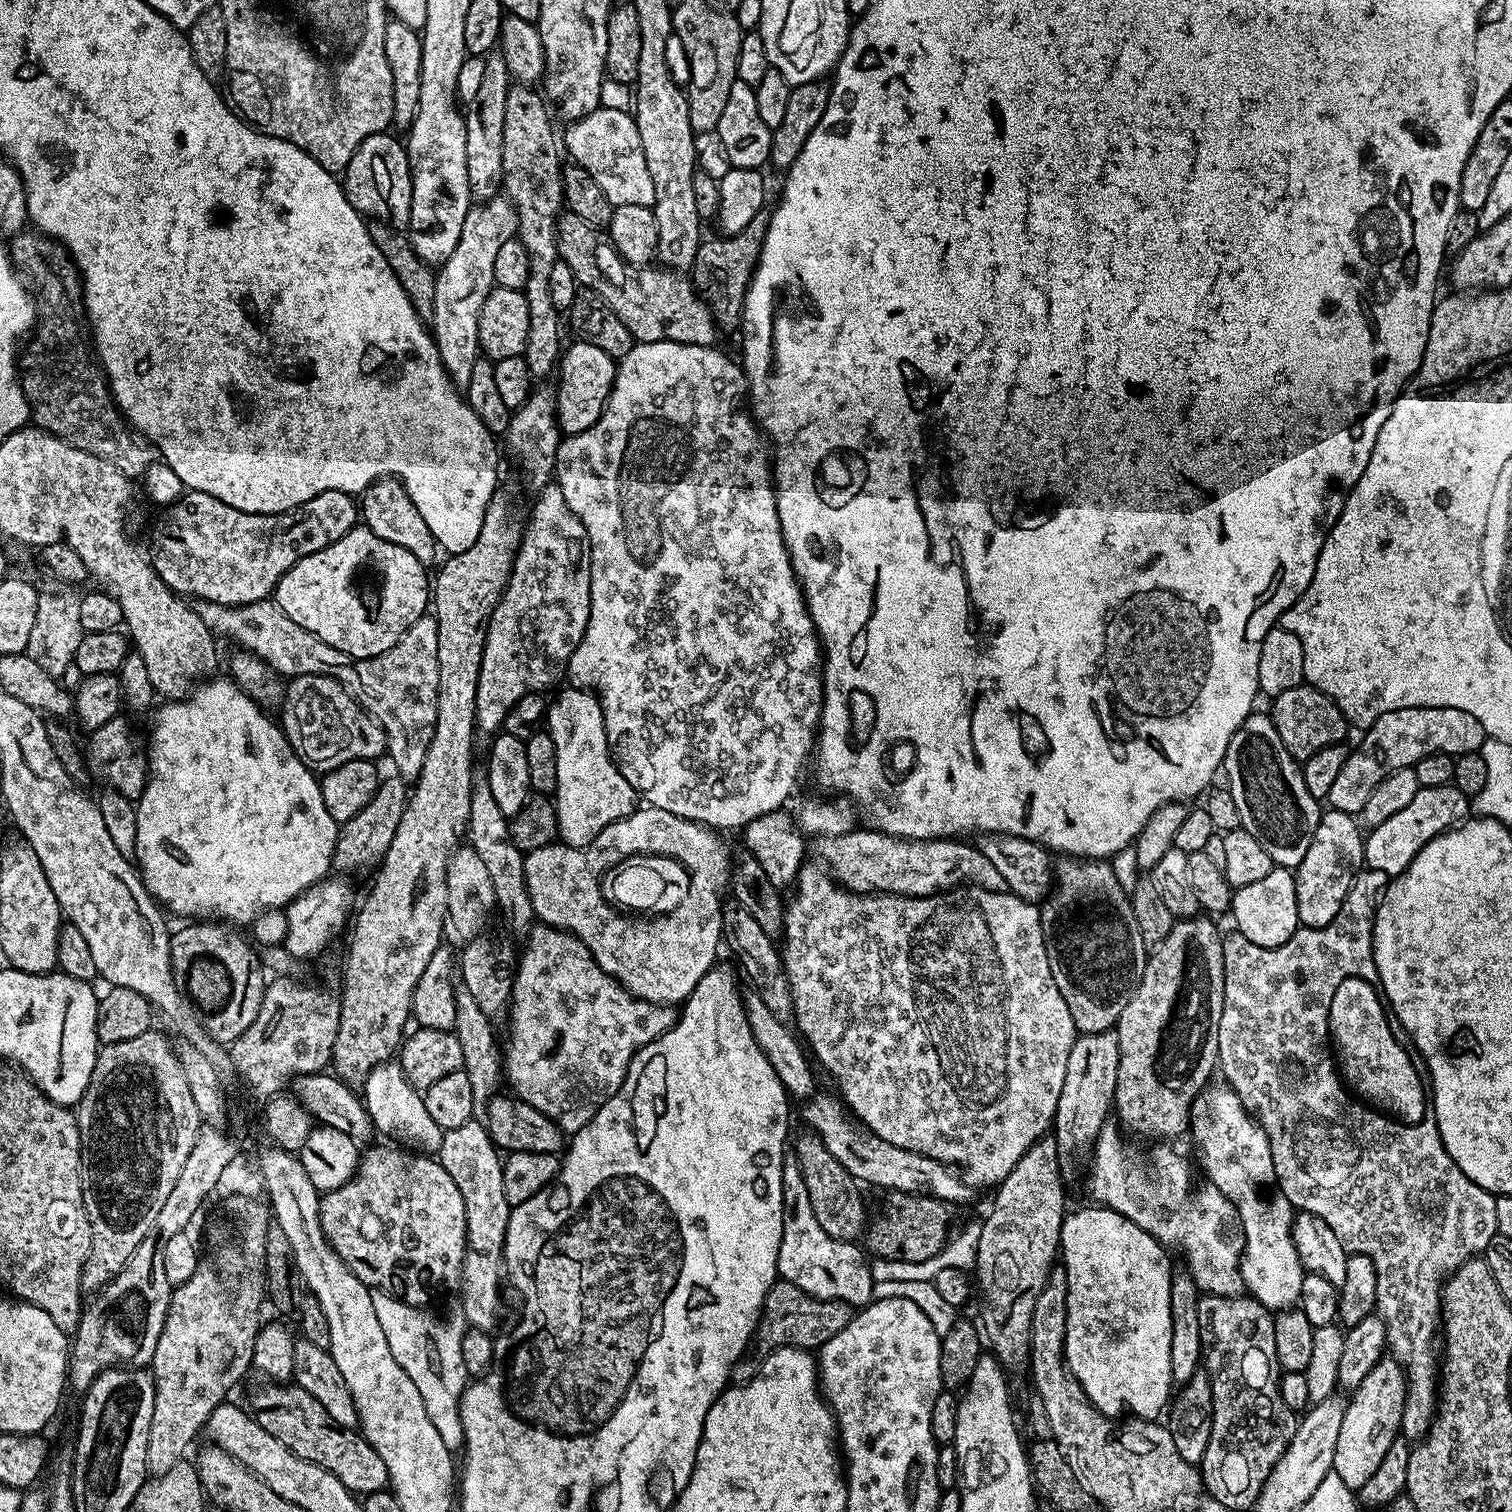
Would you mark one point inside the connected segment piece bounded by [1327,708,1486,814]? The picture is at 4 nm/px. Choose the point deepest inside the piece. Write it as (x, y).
(1396, 741)

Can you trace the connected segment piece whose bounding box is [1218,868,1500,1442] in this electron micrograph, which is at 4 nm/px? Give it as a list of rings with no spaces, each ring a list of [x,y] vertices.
[[[1369,868],[1361,869],[1357,873],[1355,879],[1352,880],[1350,890],[1347,891],[1346,898],[1343,899],[1342,906],[1339,907],[1338,914],[1331,919],[1324,927],[1320,928],[1306,928],[1300,927],[1291,936],[1291,938],[1286,941],[1282,946],[1277,948],[1263,948],[1262,946],[1254,946],[1254,942],[1250,942],[1250,938],[1246,938],[1241,932],[1232,930],[1229,931],[1230,934],[1225,933],[1223,935],[1224,945],[1222,946],[1222,958],[1224,959],[1224,1005],[1222,1006],[1222,1018],[1218,1018],[1218,1068],[1222,1073],[1224,1071],[1223,1079],[1227,1084],[1234,1089],[1238,1094],[1238,1098],[1244,1103],[1244,1108],[1247,1112],[1253,1113],[1257,1120],[1260,1122],[1260,1129],[1266,1134],[1266,1138],[1270,1142],[1270,1154],[1274,1158],[1274,1170],[1276,1171],[1276,1183],[1280,1185],[1282,1194],[1291,1202],[1293,1209],[1299,1210],[1300,1212],[1308,1212],[1312,1216],[1317,1216],[1324,1222],[1327,1226],[1330,1226],[1331,1230],[1334,1230],[1334,1234],[1338,1236],[1344,1247],[1349,1253],[1359,1254],[1370,1258],[1374,1264],[1374,1270],[1376,1271],[1376,1277],[1378,1278],[1378,1288],[1376,1290],[1376,1312],[1378,1313],[1381,1320],[1384,1321],[1386,1326],[1386,1334],[1388,1335],[1387,1347],[1390,1349],[1391,1355],[1395,1359],[1400,1361],[1400,1367],[1404,1369],[1406,1373],[1406,1379],[1408,1382],[1408,1393],[1404,1399],[1404,1417],[1400,1419],[1400,1426],[1402,1429],[1403,1439],[1409,1442],[1419,1442],[1423,1440],[1424,1435],[1428,1433],[1428,1428],[1432,1425],[1432,1417],[1436,1414],[1436,1405],[1438,1403],[1438,1356],[1432,1353],[1432,1339],[1437,1339],[1438,1329],[1442,1324],[1442,1289],[1444,1287],[1445,1280],[1452,1275],[1456,1269],[1461,1268],[1467,1260],[1479,1257],[1484,1254],[1487,1247],[1490,1246],[1491,1239],[1497,1236],[1498,1228],[1496,1228],[1496,1223],[1499,1222],[1500,1216],[1496,1213],[1496,1203],[1498,1203],[1497,1197],[1493,1193],[1488,1192],[1482,1186],[1478,1186],[1474,1182],[1470,1182],[1470,1178],[1466,1178],[1466,1174],[1462,1174],[1462,1170],[1454,1162],[1454,1158],[1450,1158],[1450,1154],[1446,1150],[1446,1146],[1442,1142],[1442,1138],[1438,1134],[1438,1126],[1436,1125],[1436,1117],[1428,1114],[1425,1115],[1424,1119],[1417,1122],[1417,1124],[1401,1124],[1399,1120],[1393,1120],[1375,1110],[1371,1107],[1365,1106],[1359,1099],[1353,1098],[1350,1095],[1349,1089],[1345,1087],[1342,1083],[1341,1077],[1338,1075],[1337,1065],[1334,1063],[1334,1052],[1330,1047],[1330,1033],[1328,1031],[1328,1015],[1330,1014],[1330,1002],[1334,998],[1334,990],[1338,990],[1340,983],[1344,981],[1348,976],[1360,976],[1363,974],[1365,977],[1372,978],[1376,974],[1376,963],[1372,957],[1372,942],[1373,942],[1373,920],[1376,917],[1376,905],[1379,903],[1379,898],[1384,889],[1387,888],[1389,881],[1389,876],[1385,874],[1384,871],[1374,870]]]

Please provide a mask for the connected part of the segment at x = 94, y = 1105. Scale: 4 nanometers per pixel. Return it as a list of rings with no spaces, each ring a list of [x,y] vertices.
[[[150,1030],[146,1034],[138,1034],[138,1038],[126,1038],[126,1042],[114,1042],[105,1044],[96,1053],[96,1064],[90,1070],[92,1077],[86,1086],[84,1096],[80,1103],[75,1105],[76,1121],[80,1127],[80,1177],[82,1178],[82,1198],[84,1209],[90,1222],[90,1254],[84,1263],[82,1270],[82,1282],[80,1291],[84,1294],[95,1294],[109,1284],[111,1280],[130,1262],[134,1250],[138,1250],[138,1242],[150,1234],[150,1226],[154,1226],[154,1218],[158,1218],[158,1210],[166,1203],[170,1190],[174,1190],[174,1182],[178,1182],[178,1174],[186,1166],[190,1158],[190,1150],[194,1150],[196,1141],[200,1139],[202,1121],[198,1106],[194,1106],[194,1094],[190,1094],[190,1082],[186,1082],[186,1074],[182,1070],[180,1060],[176,1056],[176,1048],[162,1033]]]

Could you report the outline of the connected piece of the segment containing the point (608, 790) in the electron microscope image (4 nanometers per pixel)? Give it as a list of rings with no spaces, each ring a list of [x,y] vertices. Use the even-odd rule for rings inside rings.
[[[575,686],[549,703],[546,730],[551,734],[558,762],[558,782],[554,793],[558,836],[570,848],[586,846],[610,822],[626,818],[638,807],[638,793],[622,778],[608,751],[604,711],[591,691]]]

